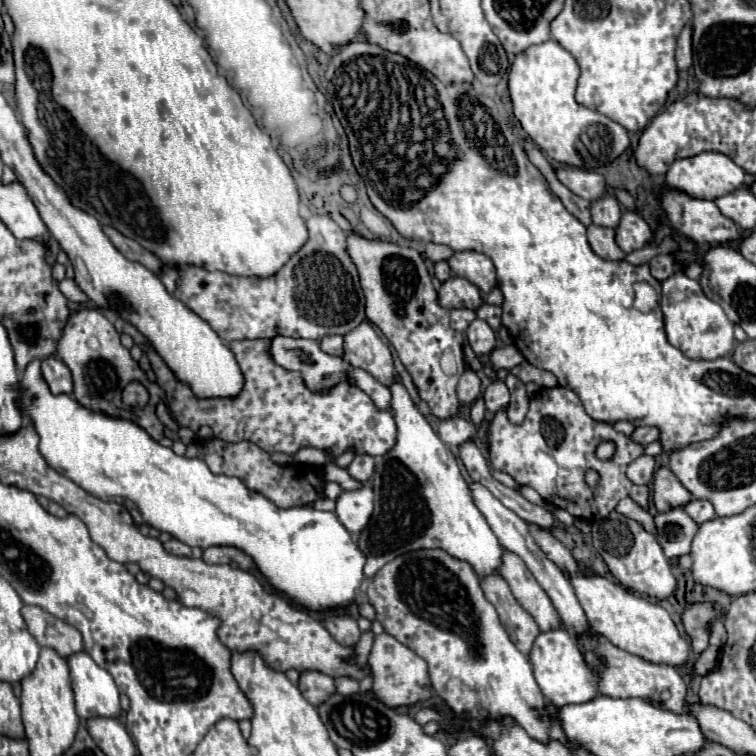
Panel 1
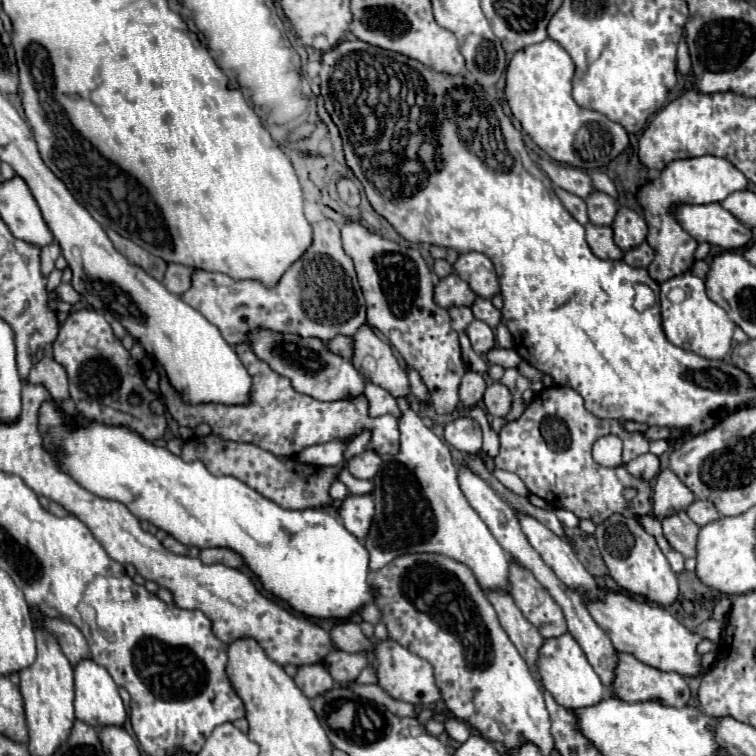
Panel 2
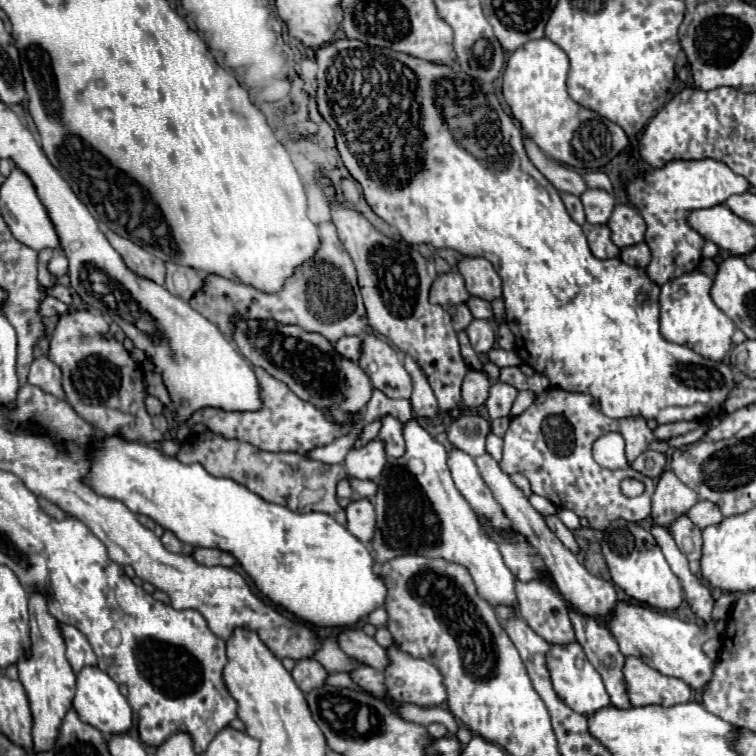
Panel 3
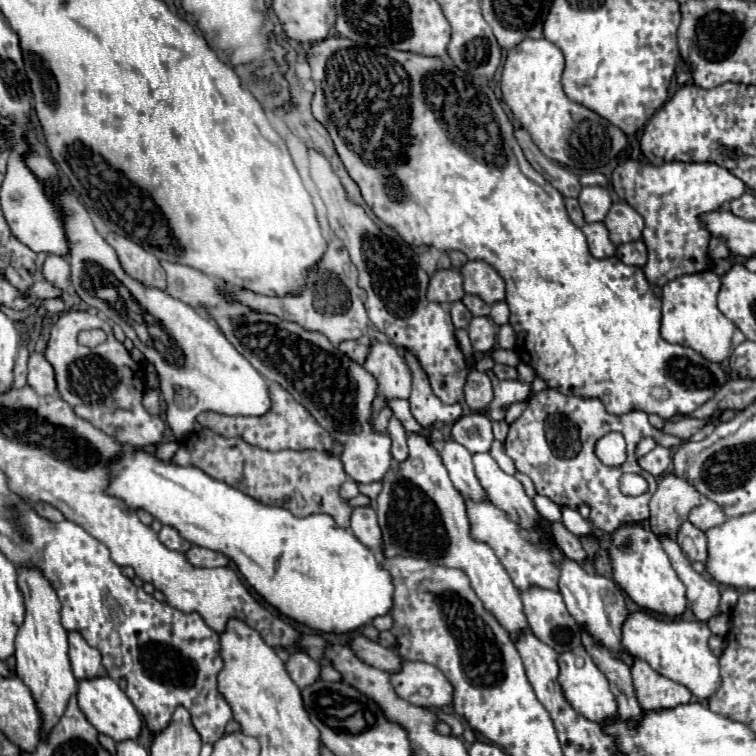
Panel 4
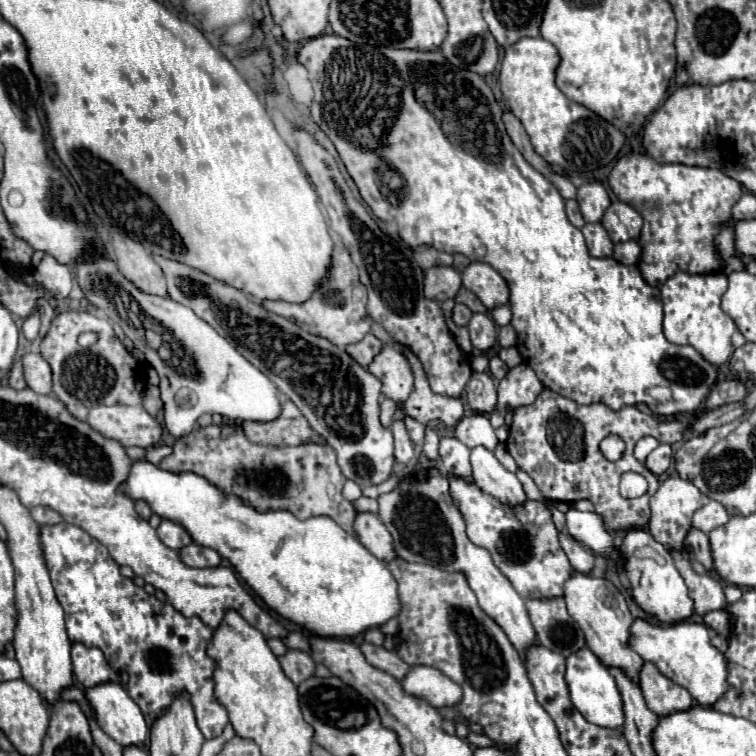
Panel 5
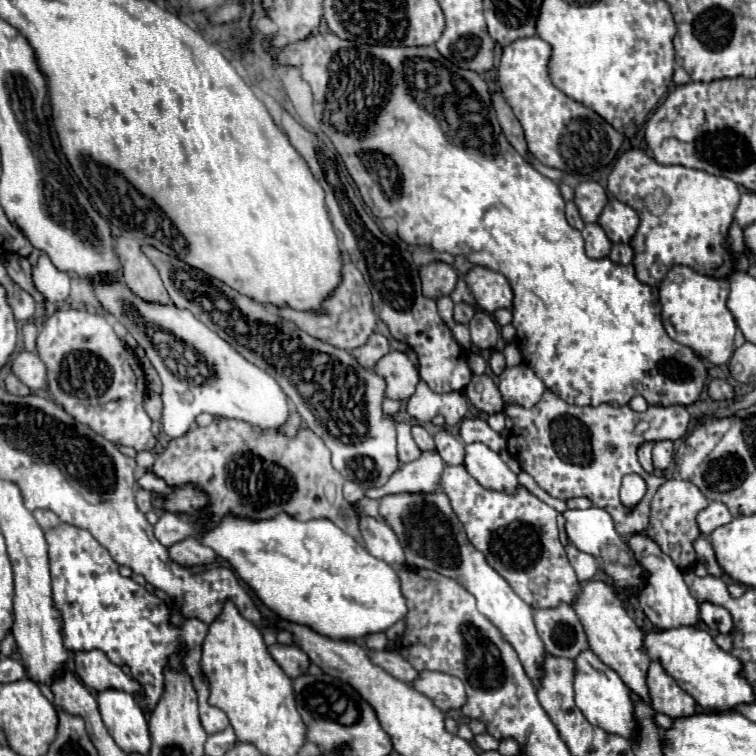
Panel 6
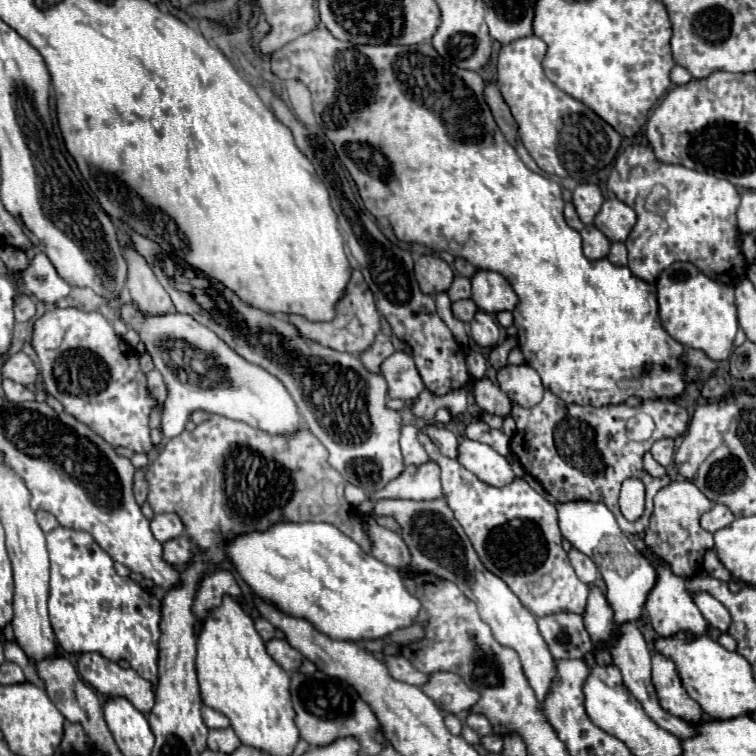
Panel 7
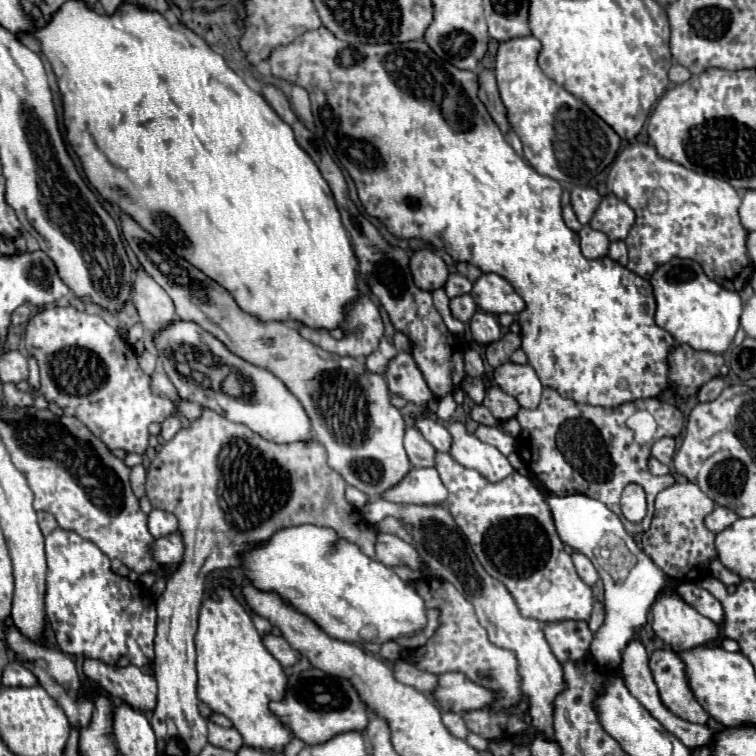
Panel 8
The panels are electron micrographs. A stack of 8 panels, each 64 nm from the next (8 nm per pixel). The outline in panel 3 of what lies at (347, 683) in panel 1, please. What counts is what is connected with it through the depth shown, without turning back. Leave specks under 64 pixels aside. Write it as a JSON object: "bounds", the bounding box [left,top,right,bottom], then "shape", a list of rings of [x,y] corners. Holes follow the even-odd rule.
{"bounds":[314,640,360,674],"shape":[[[322,640],[322,648],[314,656],[330,674],[334,672],[354,672],[360,662],[346,656],[334,640]]]}

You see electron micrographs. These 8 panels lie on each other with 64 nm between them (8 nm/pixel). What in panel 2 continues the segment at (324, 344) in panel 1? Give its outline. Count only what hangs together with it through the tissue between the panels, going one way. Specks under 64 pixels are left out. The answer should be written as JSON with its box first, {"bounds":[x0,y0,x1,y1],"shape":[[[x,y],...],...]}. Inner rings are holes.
{"bounds":[328,336,352,360],"shape":[[[336,336],[336,340],[328,342],[328,350],[336,352],[338,356],[350,360],[352,358],[352,338],[348,336]]]}

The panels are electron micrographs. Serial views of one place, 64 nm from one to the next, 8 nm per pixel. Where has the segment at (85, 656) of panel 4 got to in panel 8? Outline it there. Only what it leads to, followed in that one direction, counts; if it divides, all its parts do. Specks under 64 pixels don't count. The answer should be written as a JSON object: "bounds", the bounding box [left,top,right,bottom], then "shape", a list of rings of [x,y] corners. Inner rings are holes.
{"bounds":[84,660,156,712],"shape":[[[84,660],[84,676],[112,698],[120,698],[140,712],[150,712],[156,706],[156,680],[146,676],[136,666],[118,668],[100,660]]]}

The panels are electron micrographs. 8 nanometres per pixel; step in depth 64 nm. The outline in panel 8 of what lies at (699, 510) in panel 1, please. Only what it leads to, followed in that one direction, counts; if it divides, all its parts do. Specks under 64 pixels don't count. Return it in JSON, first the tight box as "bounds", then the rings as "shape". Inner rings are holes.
{"bounds":[704,506,738,532],"shape":[[[716,506],[706,518],[704,518],[704,524],[706,524],[706,528],[708,530],[712,530],[712,532],[722,532],[724,528],[728,528],[728,526],[732,526],[732,522],[736,520],[738,516],[736,516],[736,512],[732,512],[730,508],[724,508],[724,506]]]}

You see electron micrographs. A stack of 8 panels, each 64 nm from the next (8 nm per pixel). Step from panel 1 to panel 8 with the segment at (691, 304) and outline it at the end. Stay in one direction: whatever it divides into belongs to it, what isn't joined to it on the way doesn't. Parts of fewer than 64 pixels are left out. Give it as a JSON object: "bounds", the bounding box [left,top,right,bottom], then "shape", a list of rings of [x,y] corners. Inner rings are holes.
{"bounds":[652,258,742,354],"shape":[[[674,258],[672,262],[660,266],[652,278],[654,298],[656,298],[656,324],[672,334],[678,344],[688,344],[696,350],[706,350],[714,354],[724,354],[734,340],[740,326],[742,300],[738,292],[726,290],[714,280],[710,280],[702,266],[694,260]]]}

